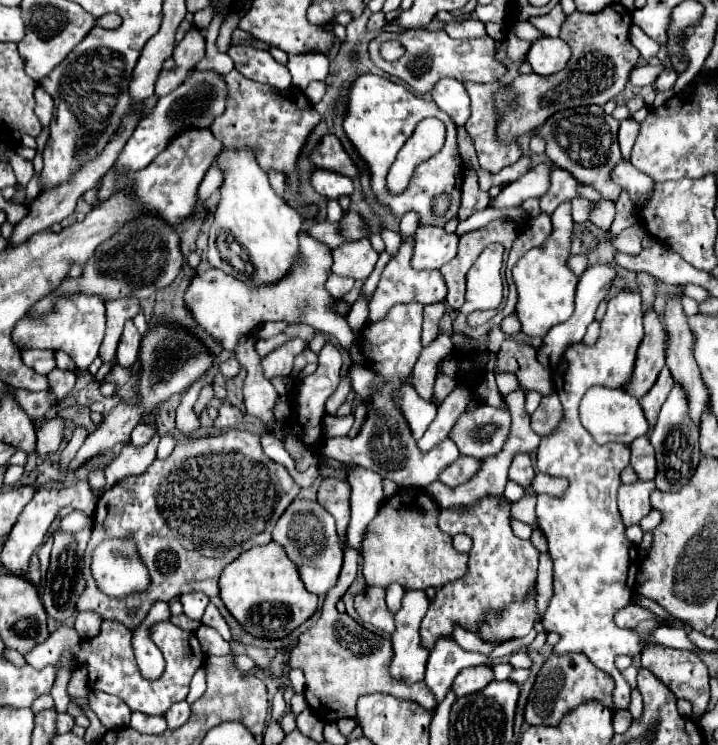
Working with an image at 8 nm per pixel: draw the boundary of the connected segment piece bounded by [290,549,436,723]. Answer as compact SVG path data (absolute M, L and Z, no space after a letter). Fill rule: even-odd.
M344 549L344 567L340 571L338 583L328 591L322 615L314 627L300 635L296 649L292 649L290 665L300 667L306 675L306 701L318 719L324 723L334 723L340 717L356 717L356 701L360 695L368 693L390 693L400 699L410 699L420 703L424 709L432 711L436 701L434 695L420 681L416 685L404 685L388 675L388 665L392 659L392 645L388 639L364 629L346 613L336 611L336 603L340 595L354 583L358 571L358 551Z

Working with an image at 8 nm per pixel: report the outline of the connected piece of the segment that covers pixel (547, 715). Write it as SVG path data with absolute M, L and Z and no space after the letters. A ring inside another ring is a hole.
M550 655L550 659L544 663L544 667L536 677L524 717L534 727L540 725L556 727L560 725L564 715L568 715L584 701L600 701L602 705L612 709L612 681L608 681L608 675L602 669L596 669L584 655L564 655L564 657Z

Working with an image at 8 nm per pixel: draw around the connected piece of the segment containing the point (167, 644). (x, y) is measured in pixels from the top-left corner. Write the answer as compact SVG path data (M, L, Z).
M104 619L100 633L94 639L82 641L70 655L68 653L62 655L62 663L68 665L70 669L74 669L74 665L84 665L88 669L88 685L92 689L120 697L132 711L142 711L148 715L164 715L172 703L186 699L190 679L206 663L206 653L194 633L182 631L170 621L156 623L152 627L152 641L162 651L166 669L156 681L150 681L142 677L136 665L130 637L132 633L128 631L128 627L120 625L120 621Z

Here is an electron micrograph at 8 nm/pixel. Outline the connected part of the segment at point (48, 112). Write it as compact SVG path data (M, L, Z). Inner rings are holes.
M42 87L36 88L34 97L36 101L34 112L39 118L42 126L49 127L54 109L54 100Z

